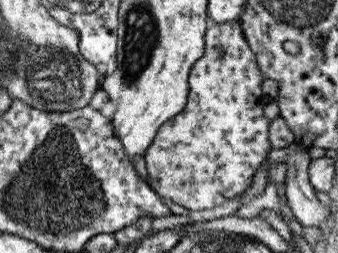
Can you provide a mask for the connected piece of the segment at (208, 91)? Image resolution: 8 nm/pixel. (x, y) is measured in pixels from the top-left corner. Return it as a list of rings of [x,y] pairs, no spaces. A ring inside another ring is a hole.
[[[209,19],[205,41],[205,55],[194,63],[189,74],[186,107],[159,127],[143,157],[152,179],[152,189],[159,196],[196,211],[221,206],[226,200],[236,200],[250,187],[252,178],[272,150],[268,141],[271,120],[262,115],[262,110],[275,101],[262,92],[265,77],[258,70],[254,50],[250,48],[238,19],[228,20],[228,23],[214,23]]]

